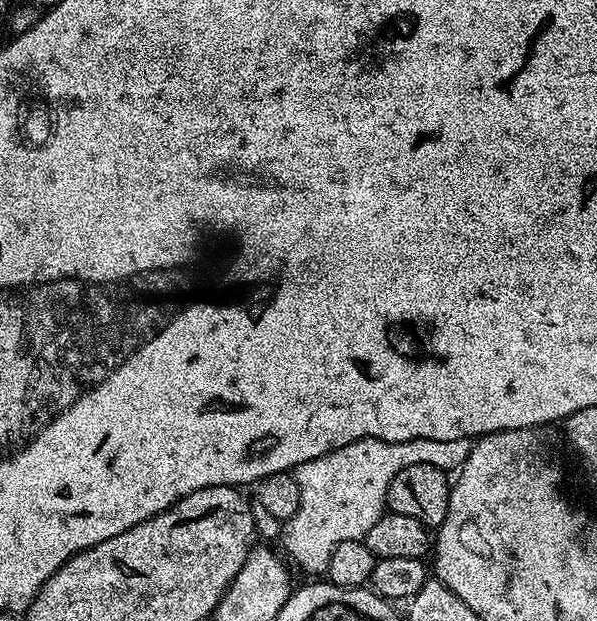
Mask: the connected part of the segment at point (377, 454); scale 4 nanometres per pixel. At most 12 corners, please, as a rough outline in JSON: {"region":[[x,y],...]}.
{"region":[[364,437],[292,470],[280,548],[325,575],[387,511],[403,467],[456,471],[470,438]]}

